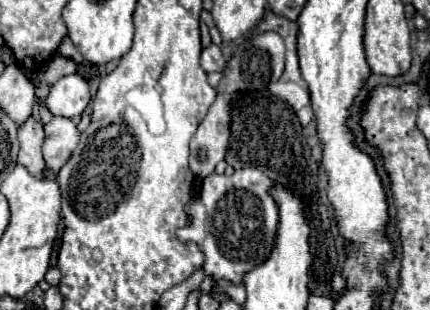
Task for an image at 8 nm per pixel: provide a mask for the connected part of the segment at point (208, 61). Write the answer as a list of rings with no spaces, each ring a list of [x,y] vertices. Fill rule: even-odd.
[[[210,45],[210,47],[206,47],[204,51],[202,51],[202,69],[206,71],[206,73],[212,73],[212,71],[222,71],[222,67],[224,67],[224,57],[222,57],[222,51],[220,51],[220,47],[218,45]]]

